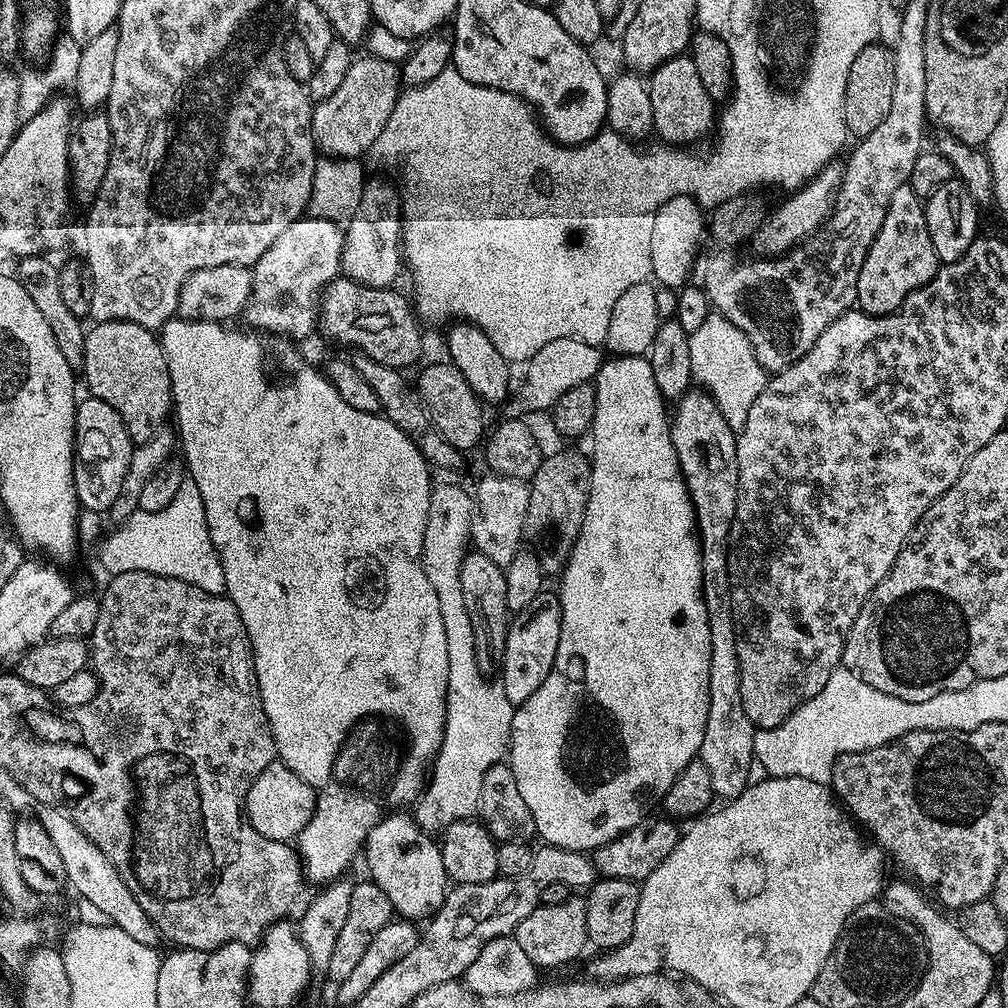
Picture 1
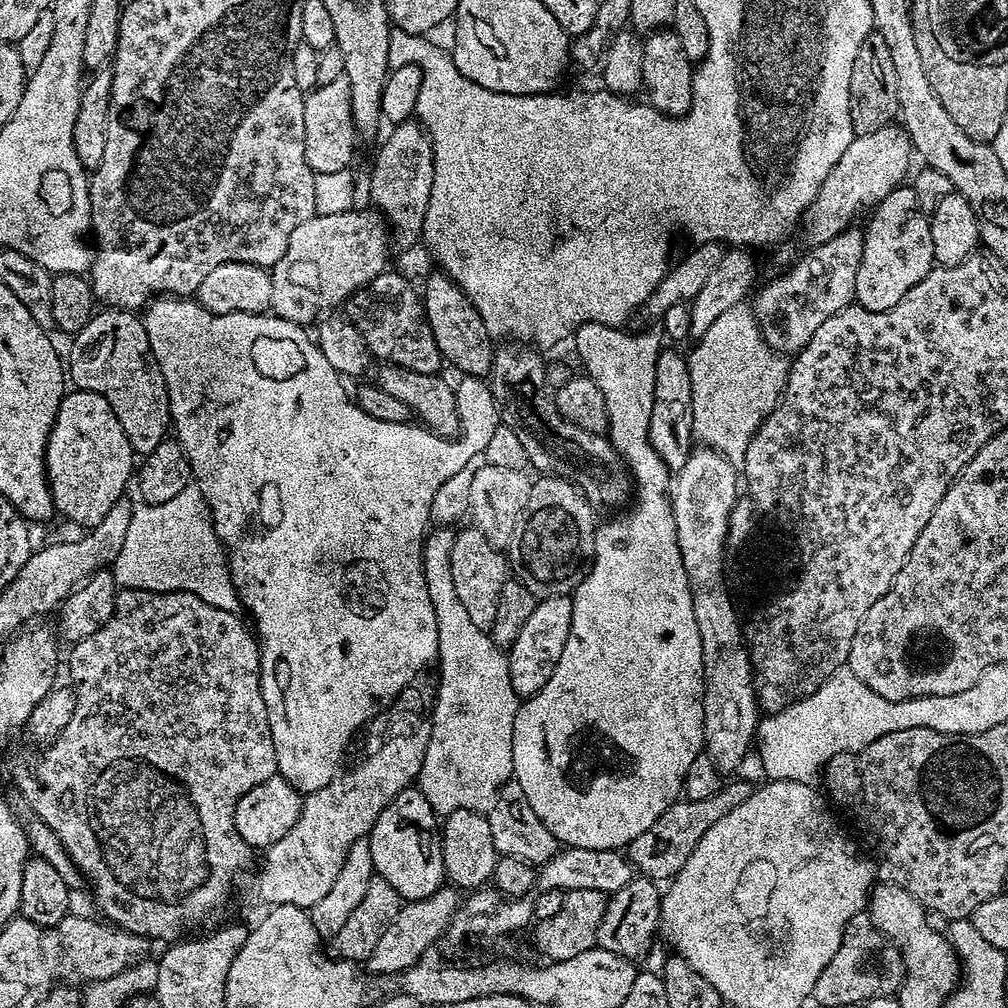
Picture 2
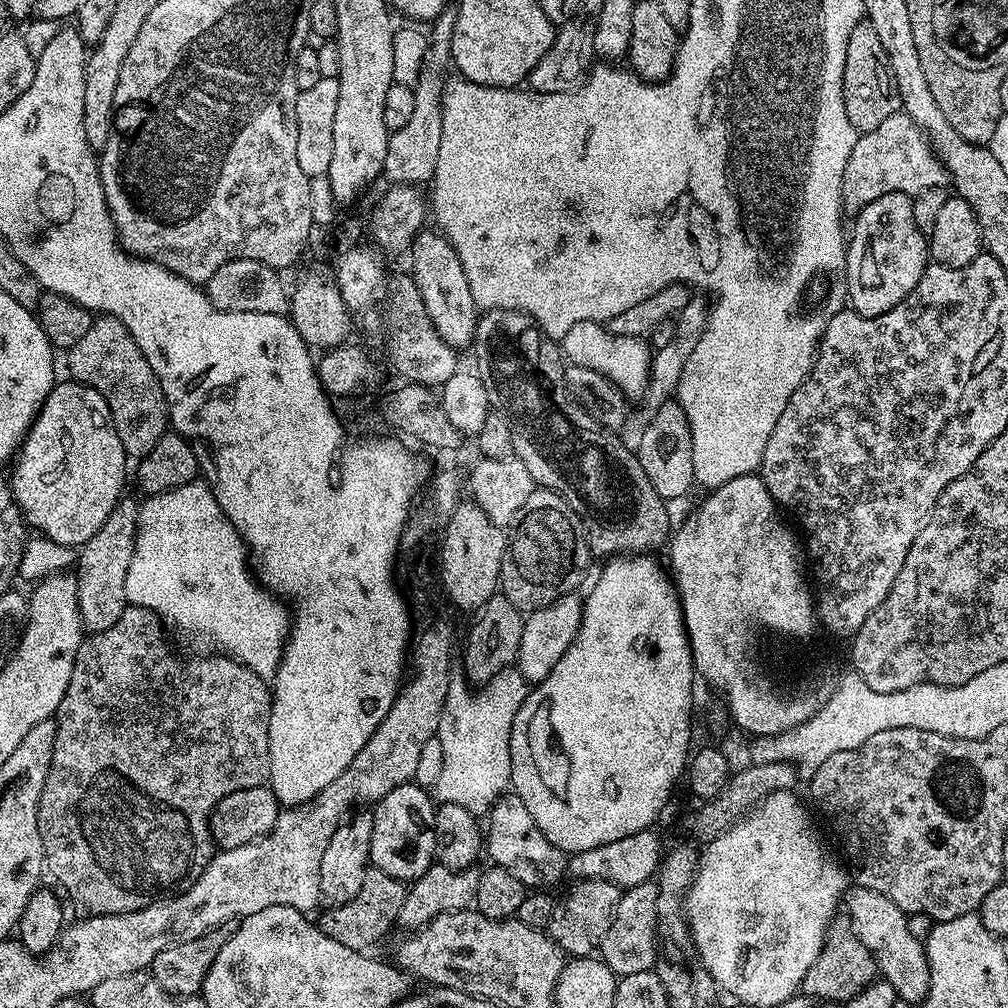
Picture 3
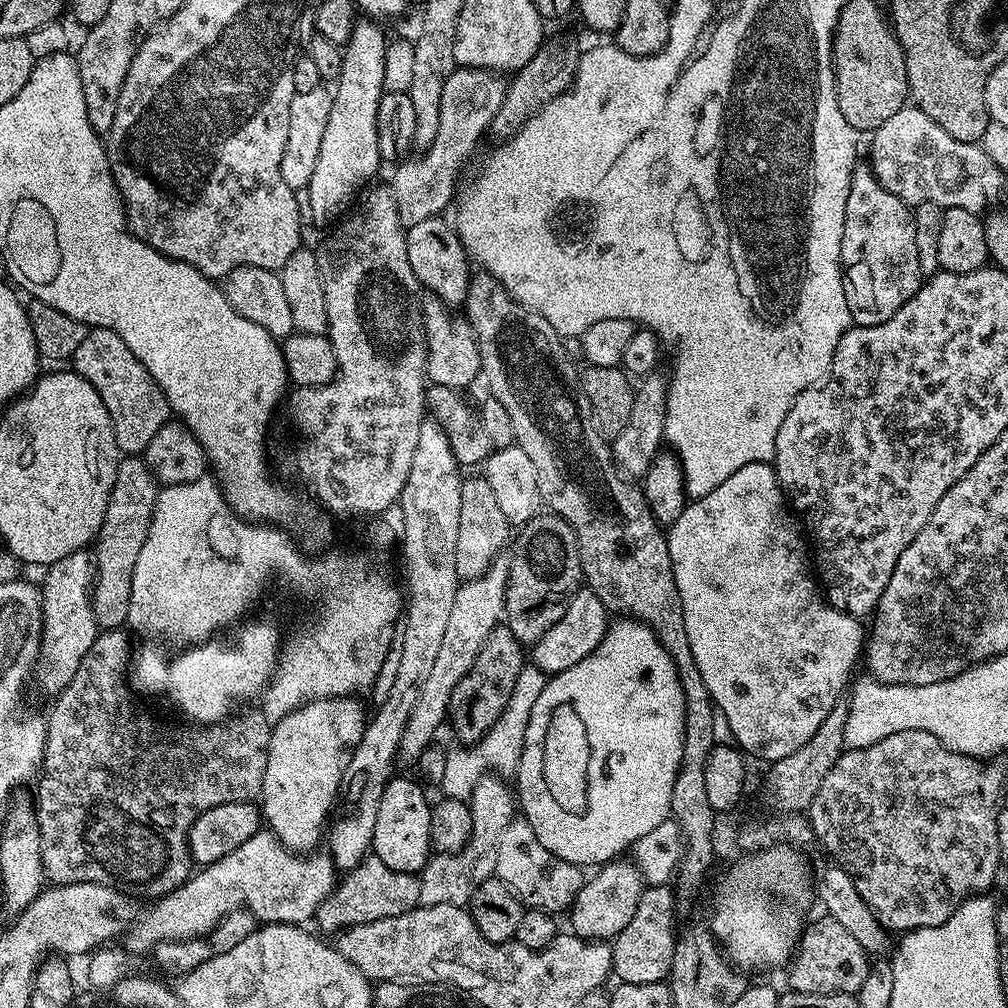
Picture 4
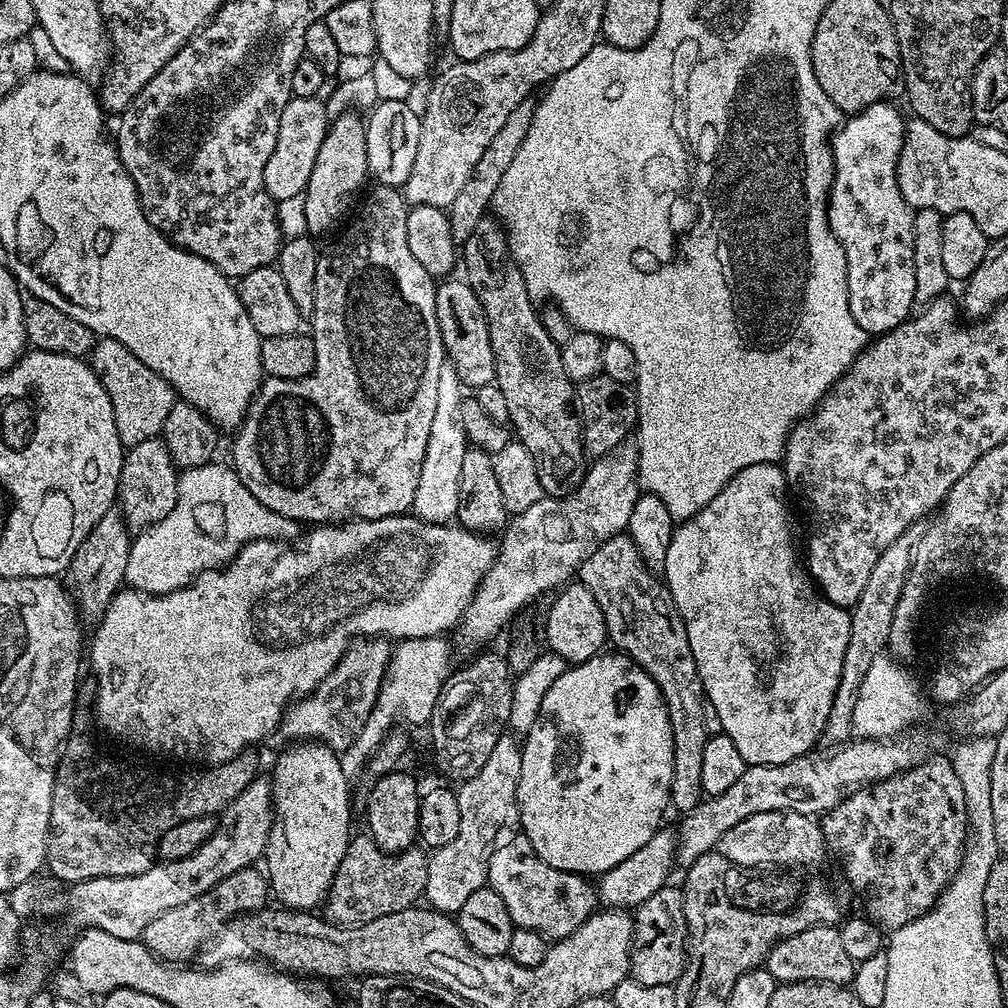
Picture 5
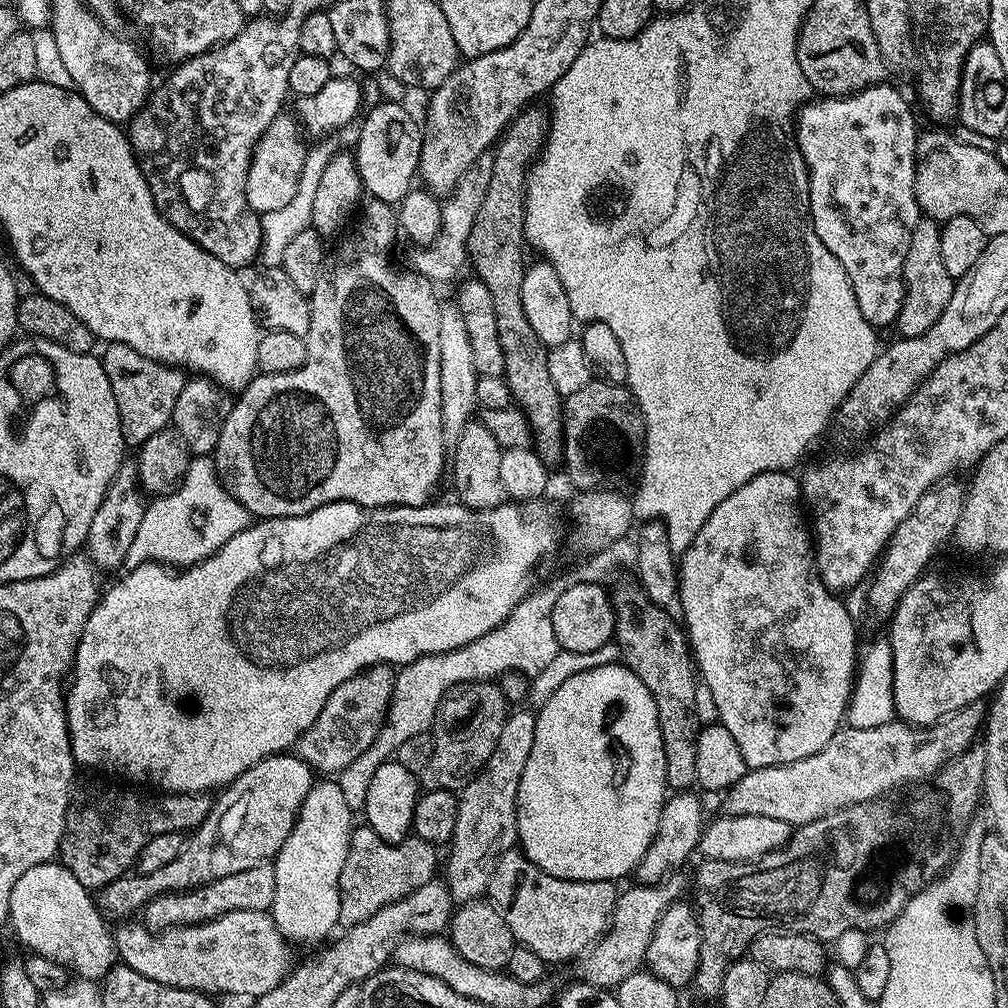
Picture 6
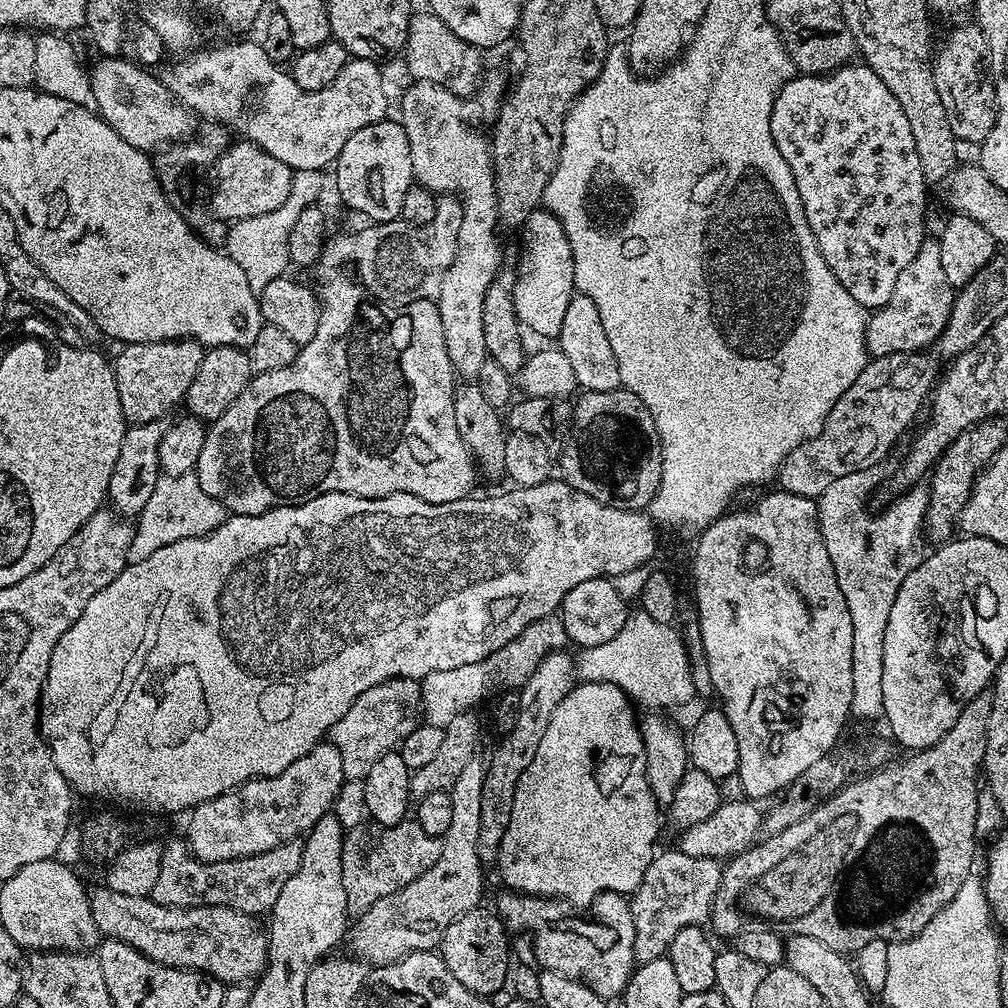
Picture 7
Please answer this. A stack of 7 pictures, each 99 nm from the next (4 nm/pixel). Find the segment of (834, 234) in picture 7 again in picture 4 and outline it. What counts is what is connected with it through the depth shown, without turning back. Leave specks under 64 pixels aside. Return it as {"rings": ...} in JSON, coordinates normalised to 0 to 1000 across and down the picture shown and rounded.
{"rings":[[[850,162],[845,170],[843,192],[839,196],[839,216],[835,228],[835,252],[833,261],[839,288],[839,304],[843,304],[846,322],[867,323],[871,319],[879,319],[879,315],[887,315],[891,308],[913,286],[915,271],[911,260],[911,239],[908,238],[906,207],[897,201],[895,196],[883,192],[869,179],[864,166],[860,162]]]}

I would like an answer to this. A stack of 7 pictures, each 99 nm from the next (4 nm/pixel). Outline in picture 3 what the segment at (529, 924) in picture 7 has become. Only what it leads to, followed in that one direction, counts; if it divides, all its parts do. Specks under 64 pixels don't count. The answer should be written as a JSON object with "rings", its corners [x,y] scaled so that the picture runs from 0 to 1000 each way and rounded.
{"rings":[[[501,788],[492,793],[488,805],[482,810],[482,849],[493,861],[506,863],[514,875],[518,875],[524,883],[544,883],[547,877],[555,875],[562,869],[562,847],[552,841],[534,823],[534,815],[522,804],[522,796],[511,788]]]}

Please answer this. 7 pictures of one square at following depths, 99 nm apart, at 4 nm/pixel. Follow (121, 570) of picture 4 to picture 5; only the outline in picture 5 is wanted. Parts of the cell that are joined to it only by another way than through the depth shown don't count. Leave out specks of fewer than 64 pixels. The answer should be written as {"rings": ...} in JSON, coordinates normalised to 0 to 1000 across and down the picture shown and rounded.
{"rings":[[[162,436],[137,438],[137,442],[126,445],[115,490],[117,507],[123,513],[128,525],[142,526],[161,518],[161,514],[165,514],[165,510],[173,506],[178,477],[175,459],[169,454],[169,446],[165,446]]]}

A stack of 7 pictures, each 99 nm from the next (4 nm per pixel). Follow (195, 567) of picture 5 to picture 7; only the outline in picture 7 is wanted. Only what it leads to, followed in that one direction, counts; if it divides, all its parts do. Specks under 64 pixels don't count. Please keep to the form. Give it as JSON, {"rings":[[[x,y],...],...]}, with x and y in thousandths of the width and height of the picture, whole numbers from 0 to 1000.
{"rings":[[[193,467],[186,468],[180,472],[165,472],[160,470],[145,497],[145,502],[140,506],[133,520],[131,537],[127,543],[127,559],[136,560],[153,546],[161,546],[161,542],[169,542],[178,536],[192,534],[193,532],[205,532],[211,528],[224,514],[224,505],[196,478]]]}

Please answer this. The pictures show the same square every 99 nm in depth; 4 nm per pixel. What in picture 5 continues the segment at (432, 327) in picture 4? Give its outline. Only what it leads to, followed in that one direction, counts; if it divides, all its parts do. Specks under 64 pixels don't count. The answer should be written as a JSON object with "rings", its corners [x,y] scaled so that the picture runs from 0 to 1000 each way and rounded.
{"rings":[[[441,277],[433,284],[435,327],[443,356],[452,364],[457,382],[461,386],[471,387],[489,380],[492,375],[490,347],[486,343],[486,327],[482,319],[482,312],[470,288],[459,277],[448,277]]]}

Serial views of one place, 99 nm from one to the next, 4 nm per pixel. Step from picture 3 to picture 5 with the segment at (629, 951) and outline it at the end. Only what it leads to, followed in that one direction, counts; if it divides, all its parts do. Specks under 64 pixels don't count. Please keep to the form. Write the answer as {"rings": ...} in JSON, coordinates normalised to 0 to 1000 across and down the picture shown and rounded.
{"rings":[[[660,879],[653,887],[645,887],[629,905],[627,921],[626,971],[637,974],[637,978],[670,977],[681,959],[681,934],[685,918],[679,902],[678,880]]]}

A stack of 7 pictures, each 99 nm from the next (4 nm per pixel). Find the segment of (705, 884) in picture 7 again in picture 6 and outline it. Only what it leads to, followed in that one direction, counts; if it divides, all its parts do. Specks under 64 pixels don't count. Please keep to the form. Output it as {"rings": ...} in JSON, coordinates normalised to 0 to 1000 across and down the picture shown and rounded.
{"rings":[[[667,867],[654,877],[641,877],[623,881],[611,891],[611,902],[605,910],[605,920],[585,943],[574,953],[574,971],[581,976],[594,980],[610,981],[625,966],[636,963],[640,959],[641,938],[645,938],[645,931],[649,927],[649,919],[653,919],[653,911],[665,898],[672,896],[679,885],[679,873],[675,867]]]}

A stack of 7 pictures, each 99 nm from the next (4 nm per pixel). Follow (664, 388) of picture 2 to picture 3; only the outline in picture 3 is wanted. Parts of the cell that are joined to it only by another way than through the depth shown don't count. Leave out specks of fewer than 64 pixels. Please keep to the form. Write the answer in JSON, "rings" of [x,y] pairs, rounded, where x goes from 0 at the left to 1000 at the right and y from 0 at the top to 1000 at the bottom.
{"rings":[[[664,396],[653,408],[646,410],[643,422],[635,433],[635,438],[629,440],[629,447],[637,466],[641,466],[641,474],[645,474],[645,482],[653,486],[660,498],[668,498],[674,492],[682,490],[690,480],[688,470],[688,450],[685,425],[677,403],[670,396]]]}

